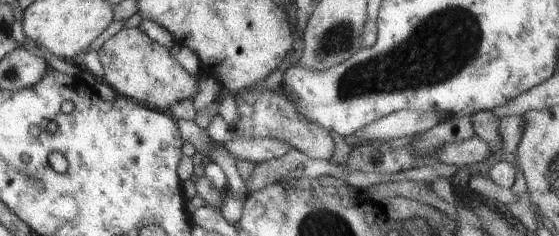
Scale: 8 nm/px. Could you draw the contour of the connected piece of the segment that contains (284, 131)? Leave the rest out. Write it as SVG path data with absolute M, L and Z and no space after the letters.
M263 82L255 83L253 87L241 89L235 95L235 125L233 125L234 136L241 139L274 139L288 143L291 148L298 149L301 153L311 159L329 160L333 159L335 145L333 139L319 125L307 121L295 111L295 105L290 99L281 95L279 89L267 89Z

